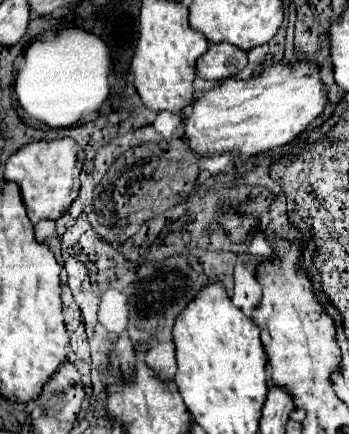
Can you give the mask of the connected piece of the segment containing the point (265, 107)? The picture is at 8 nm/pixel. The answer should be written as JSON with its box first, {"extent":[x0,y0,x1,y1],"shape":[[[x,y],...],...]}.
{"extent":[183,62,325,158],"shape":[[[309,62],[295,64],[273,64],[271,68],[251,76],[249,80],[225,80],[215,90],[203,92],[203,98],[193,102],[191,116],[183,118],[185,134],[189,146],[199,154],[217,154],[217,152],[239,152],[241,158],[255,156],[265,150],[273,150],[297,138],[325,108],[325,86],[319,78],[319,68]]]}

